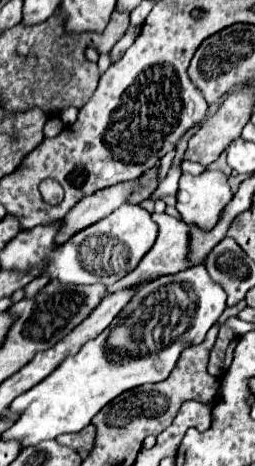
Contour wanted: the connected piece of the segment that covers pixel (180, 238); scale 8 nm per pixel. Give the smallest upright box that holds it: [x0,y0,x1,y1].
[107,213,195,293]

